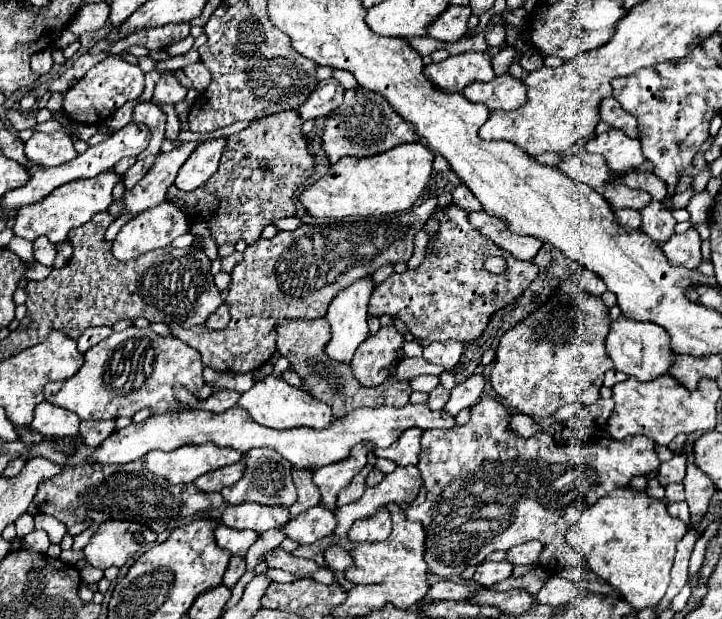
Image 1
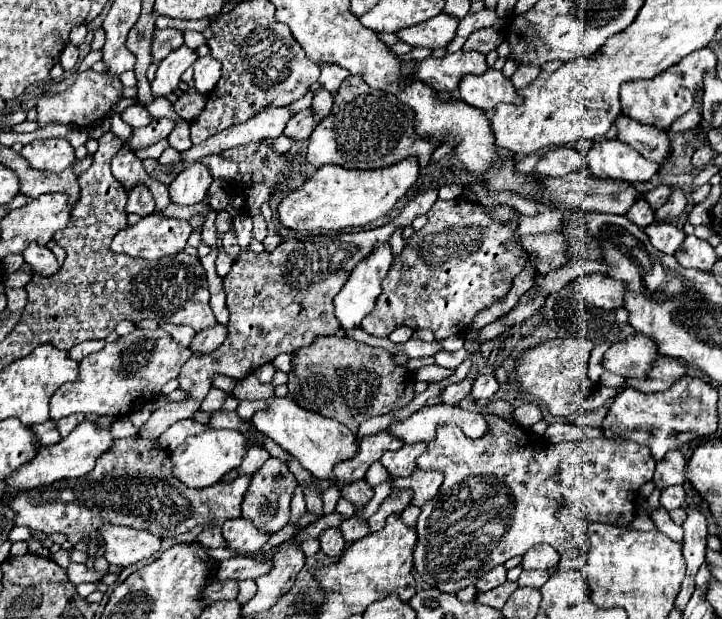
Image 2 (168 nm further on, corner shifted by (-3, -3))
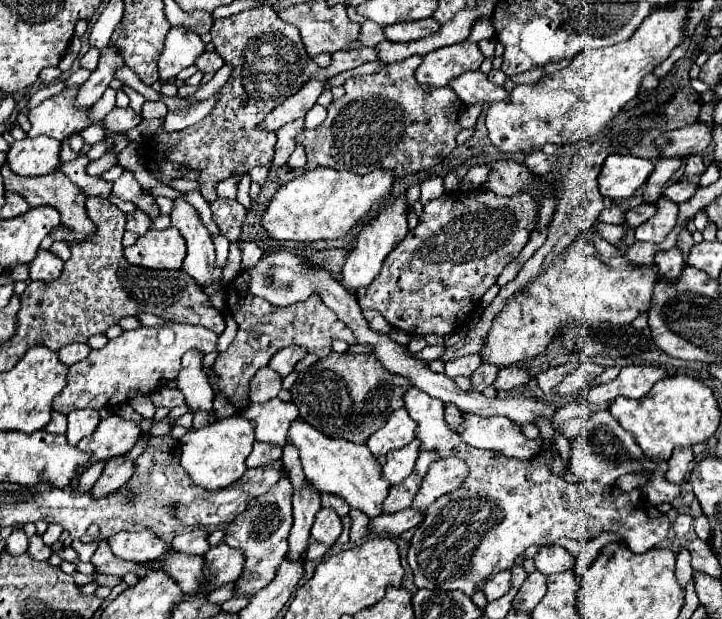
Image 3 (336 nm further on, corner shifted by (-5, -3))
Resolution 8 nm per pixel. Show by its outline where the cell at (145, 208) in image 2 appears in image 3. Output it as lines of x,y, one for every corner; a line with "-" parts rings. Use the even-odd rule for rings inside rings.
136,209
136,211
128,213
126,217
128,217
128,223
126,223
126,229
128,229
128,231
134,231
136,235
142,235
142,233
146,233
146,231
150,229
150,223
152,223
152,221
150,221
148,213

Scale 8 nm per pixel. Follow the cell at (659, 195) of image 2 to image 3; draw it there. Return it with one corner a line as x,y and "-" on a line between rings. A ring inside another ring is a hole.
678,181
678,183
672,183
670,187
664,189
664,197
674,203
684,203
694,195
694,191
696,191
696,185
688,183
688,181

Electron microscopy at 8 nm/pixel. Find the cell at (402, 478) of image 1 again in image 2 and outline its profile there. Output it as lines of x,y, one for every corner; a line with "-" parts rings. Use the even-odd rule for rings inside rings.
416,469
410,477
404,477
404,479
396,479
394,487
402,487
402,489
412,489
414,491
414,499
412,499
412,505
416,507
422,507
426,501
430,501
440,485
442,485
444,477
442,477
442,471
422,471
422,469

